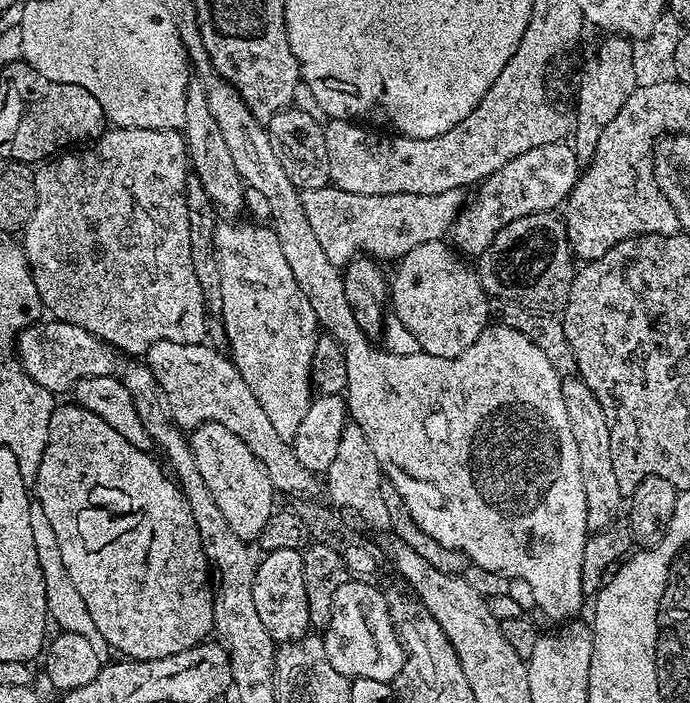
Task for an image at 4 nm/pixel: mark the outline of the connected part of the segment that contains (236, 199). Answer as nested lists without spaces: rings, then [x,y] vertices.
[[[192,78],[186,90],[186,122],[182,129],[184,141],[188,147],[188,163],[191,171],[200,179],[206,194],[212,199],[213,209],[220,212],[225,221],[232,222],[246,208],[246,185],[240,179],[238,166],[234,166],[234,158],[230,158],[230,149],[226,147],[226,138],[222,138],[222,130],[210,112],[210,102],[204,89],[204,81]]]

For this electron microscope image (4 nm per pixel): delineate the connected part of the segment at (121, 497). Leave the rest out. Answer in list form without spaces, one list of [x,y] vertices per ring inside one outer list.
[[[75,402],[61,403],[52,411],[46,450],[42,454],[42,466],[38,466],[34,485],[35,503],[42,506],[42,514],[46,514],[46,519],[50,521],[50,530],[54,530],[54,538],[58,538],[58,554],[62,554],[70,579],[78,594],[82,594],[82,602],[86,602],[86,610],[90,610],[90,618],[94,618],[94,626],[98,626],[98,634],[106,638],[112,650],[120,651],[119,655],[129,660],[161,660],[170,654],[178,654],[201,643],[207,637],[204,635],[214,628],[214,588],[210,583],[210,565],[198,538],[198,526],[194,526],[194,514],[190,514],[190,506],[180,492],[179,484],[162,464],[160,469],[154,457],[152,452],[143,452],[138,450],[138,446],[132,446],[126,438],[122,438],[122,434],[118,434],[118,430],[114,430],[114,426],[110,426],[110,422],[102,422],[98,414],[90,414],[90,410]]]

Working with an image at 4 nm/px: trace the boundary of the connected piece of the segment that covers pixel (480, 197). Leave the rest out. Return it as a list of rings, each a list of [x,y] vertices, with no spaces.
[[[529,154],[519,156],[502,170],[490,174],[480,181],[476,192],[460,209],[456,221],[450,229],[450,244],[464,258],[479,258],[494,242],[502,226],[510,226],[526,214],[538,214],[559,209],[574,190],[576,181],[582,175],[582,165],[572,154],[566,156],[544,156],[548,154]]]

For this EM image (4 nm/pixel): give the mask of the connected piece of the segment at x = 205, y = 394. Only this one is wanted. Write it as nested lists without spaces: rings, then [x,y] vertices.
[[[163,340],[154,342],[154,346],[147,350],[147,366],[154,378],[158,378],[158,386],[166,390],[166,398],[170,398],[174,422],[185,430],[210,422],[226,426],[226,430],[230,430],[230,434],[238,434],[238,438],[250,446],[258,462],[266,466],[266,474],[277,493],[297,492],[295,495],[300,498],[315,497],[317,473],[306,470],[306,466],[298,462],[291,443],[274,430],[270,418],[266,418],[262,406],[258,406],[258,398],[254,398],[250,386],[246,386],[231,359],[223,351],[215,352],[208,347],[207,343],[183,344]]]

